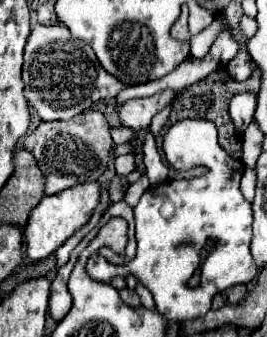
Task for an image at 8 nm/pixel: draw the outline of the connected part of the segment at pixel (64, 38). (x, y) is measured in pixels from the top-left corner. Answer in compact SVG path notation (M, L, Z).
M63 23L35 25L31 29L25 47L23 83L29 105L39 113L43 121L55 121L55 119L67 121L83 111L89 111L93 105L101 101L115 99L121 89L129 87L127 83L107 73L99 65L91 45L75 41Z

